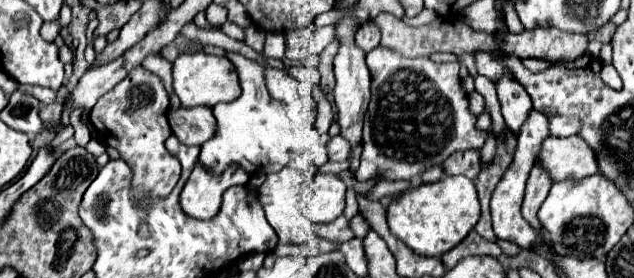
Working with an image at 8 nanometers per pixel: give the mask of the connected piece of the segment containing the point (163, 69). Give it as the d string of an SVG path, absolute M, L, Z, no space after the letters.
M150 55L150 59L146 59L142 65L148 67L150 71L158 73L158 77L162 79L166 91L168 91L170 95L174 93L174 91L172 91L172 63L170 63L170 61L162 59L160 55Z

